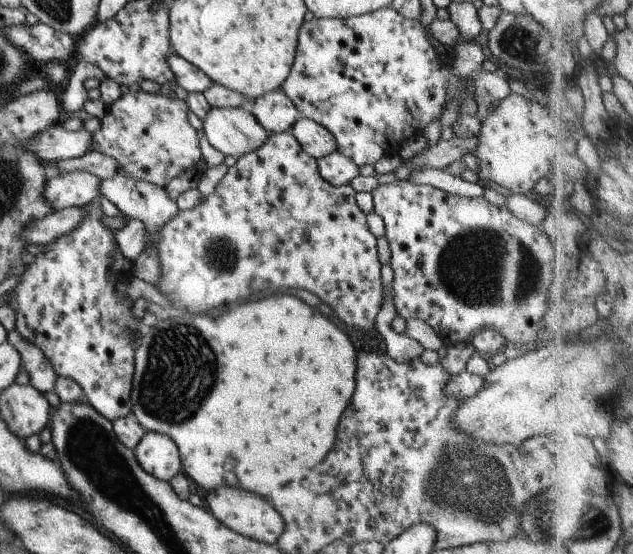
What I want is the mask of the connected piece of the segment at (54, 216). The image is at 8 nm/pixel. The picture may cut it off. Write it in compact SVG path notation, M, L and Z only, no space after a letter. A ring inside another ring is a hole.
M80 207L55 210L43 219L29 222L20 233L20 238L27 244L46 246L75 230L85 214L86 211Z

